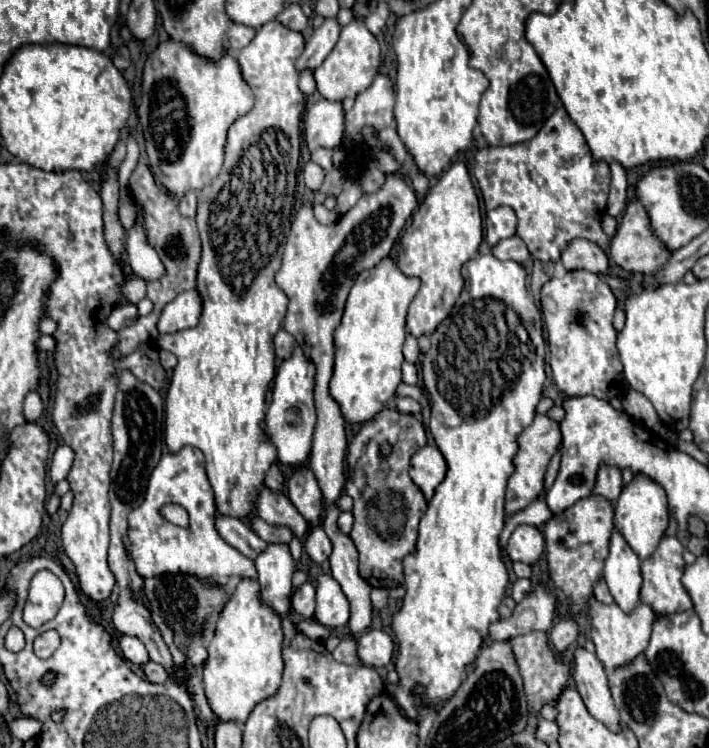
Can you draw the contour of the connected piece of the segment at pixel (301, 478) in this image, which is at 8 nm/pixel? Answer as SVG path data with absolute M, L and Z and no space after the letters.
M307 464L299 466L287 482L287 496L299 514L311 524L319 524L323 514L323 494Z

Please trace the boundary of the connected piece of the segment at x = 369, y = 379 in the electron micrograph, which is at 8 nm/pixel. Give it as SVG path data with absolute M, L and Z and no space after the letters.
M391 256L383 258L373 270L357 274L345 302L343 320L335 330L335 374L329 388L347 422L367 422L373 418L401 384L405 314L419 284L421 280L405 276Z

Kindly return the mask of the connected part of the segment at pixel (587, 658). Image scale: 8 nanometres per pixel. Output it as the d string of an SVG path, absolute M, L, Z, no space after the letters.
M577 648L573 654L573 678L589 714L603 722L611 732L619 732L619 710L613 704L607 674L597 656L585 648Z

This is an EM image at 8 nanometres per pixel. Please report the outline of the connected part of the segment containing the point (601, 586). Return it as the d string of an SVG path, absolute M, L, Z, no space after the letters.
M597 580L597 582L593 584L593 596L595 596L599 602L613 602L613 598L611 598L611 594L609 594L609 590L607 590L605 580Z

